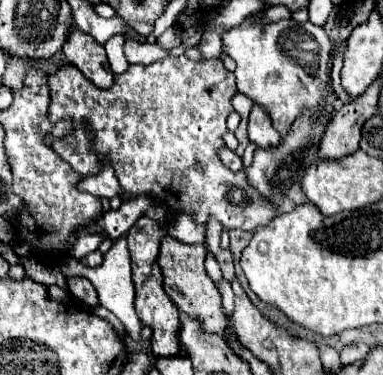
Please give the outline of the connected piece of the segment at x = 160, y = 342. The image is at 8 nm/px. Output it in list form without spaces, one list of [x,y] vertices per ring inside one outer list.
[[[142,215],[136,221],[136,225],[128,231],[128,245],[130,245],[130,253],[132,253],[132,281],[136,287],[136,311],[138,311],[140,321],[152,329],[152,341],[150,343],[153,355],[174,357],[180,351],[180,347],[178,347],[178,327],[180,327],[178,307],[164,293],[162,273],[160,273],[160,267],[156,263],[160,239],[164,235],[166,235],[164,223],[156,223],[150,217]]]

